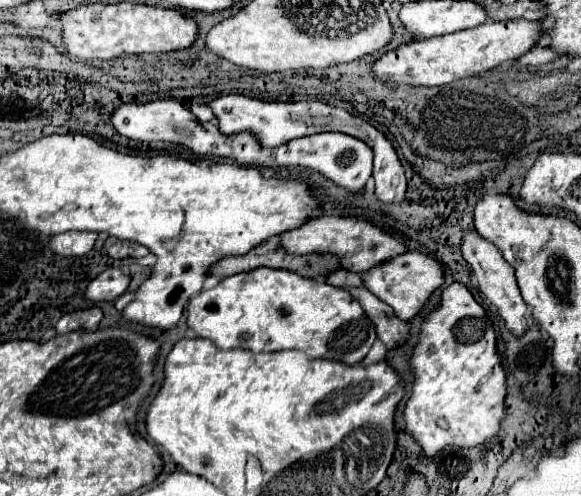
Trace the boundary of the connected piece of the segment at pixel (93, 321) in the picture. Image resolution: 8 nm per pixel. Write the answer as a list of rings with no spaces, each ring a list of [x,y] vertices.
[[[93,306],[93,308],[85,308],[85,310],[75,310],[75,312],[63,314],[55,328],[57,328],[57,334],[65,334],[65,332],[71,332],[71,330],[77,330],[77,328],[95,330],[99,326],[101,318],[103,318],[101,308]]]

